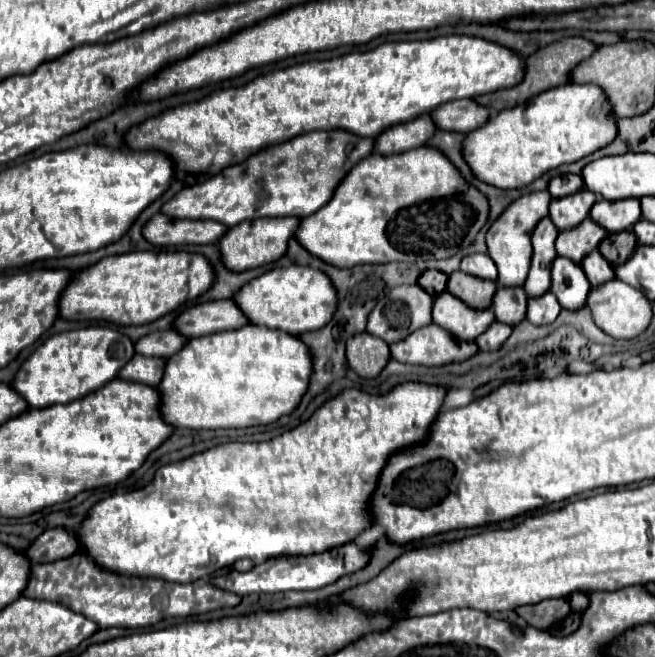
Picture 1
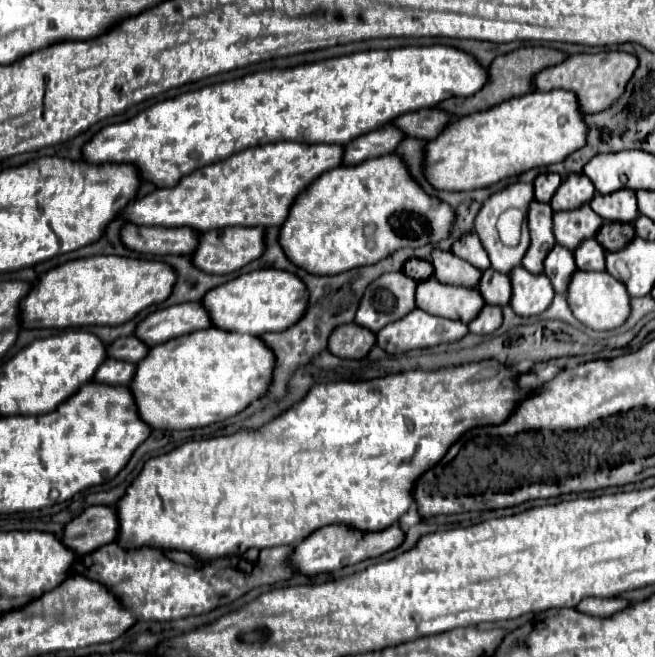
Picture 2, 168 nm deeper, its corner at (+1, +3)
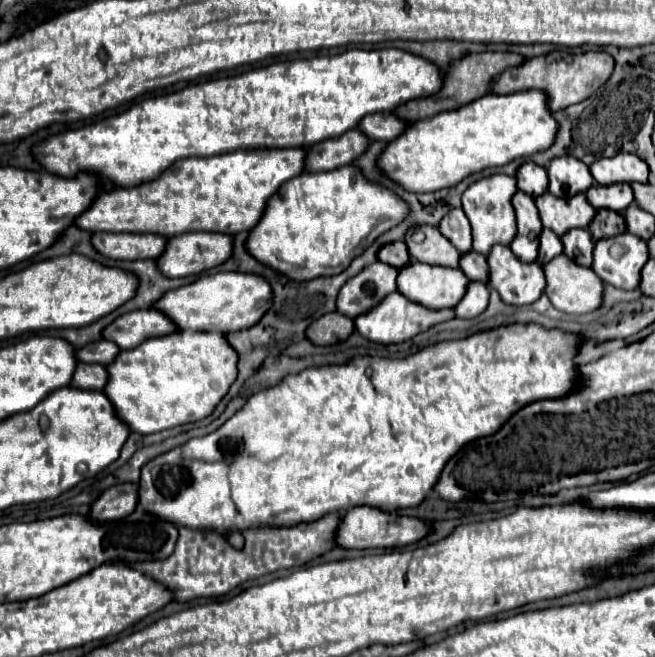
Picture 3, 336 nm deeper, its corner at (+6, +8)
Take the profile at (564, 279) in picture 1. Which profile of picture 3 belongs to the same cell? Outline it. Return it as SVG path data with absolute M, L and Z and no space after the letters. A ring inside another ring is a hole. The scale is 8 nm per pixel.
M543 230L541 238L539 238L539 258L537 258L537 262L541 266L545 266L547 262L551 262L559 254L563 254L561 238L557 234L553 234L553 230Z

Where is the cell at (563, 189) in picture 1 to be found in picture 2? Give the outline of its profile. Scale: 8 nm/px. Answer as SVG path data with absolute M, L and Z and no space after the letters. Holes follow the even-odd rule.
M540 173L534 179L534 199L542 203L550 203L560 183L562 183L562 177L558 173Z

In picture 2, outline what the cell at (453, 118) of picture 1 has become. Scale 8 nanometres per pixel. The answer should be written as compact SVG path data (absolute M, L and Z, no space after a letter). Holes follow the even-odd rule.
M422 109L422 111L414 111L398 117L398 121L392 121L392 125L400 129L406 137L430 141L444 129L448 121L452 121L452 115L448 115L446 111Z

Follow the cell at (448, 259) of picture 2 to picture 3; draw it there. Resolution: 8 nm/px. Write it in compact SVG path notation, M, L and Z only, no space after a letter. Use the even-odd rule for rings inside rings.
M421 226L425 240L423 242L413 242L409 236L405 238L407 248L411 258L431 264L431 266L445 266L445 268L459 268L461 254L443 238L443 234L437 228L431 226Z

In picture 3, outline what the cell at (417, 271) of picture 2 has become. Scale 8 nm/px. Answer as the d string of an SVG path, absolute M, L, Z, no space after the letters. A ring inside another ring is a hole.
M393 242L393 244L387 244L381 248L379 260L389 266L395 266L395 268L405 268L411 262L411 256L409 256L405 242Z

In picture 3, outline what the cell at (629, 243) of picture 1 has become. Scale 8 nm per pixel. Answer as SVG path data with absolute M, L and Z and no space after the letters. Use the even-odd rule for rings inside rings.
M599 210L597 216L593 218L591 226L589 226L589 232L595 240L603 240L603 238L623 234L623 232L627 232L625 218L613 210Z

